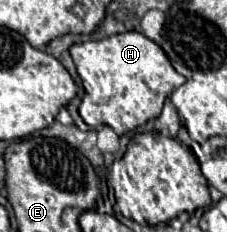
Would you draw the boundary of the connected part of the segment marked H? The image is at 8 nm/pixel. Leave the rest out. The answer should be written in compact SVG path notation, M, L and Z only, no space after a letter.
M135 30L103 40L73 44L69 52L85 88L79 106L81 118L91 128L101 124L111 126L117 136L157 118L163 110L165 98L185 82L185 78L171 66L165 52L153 40Z

